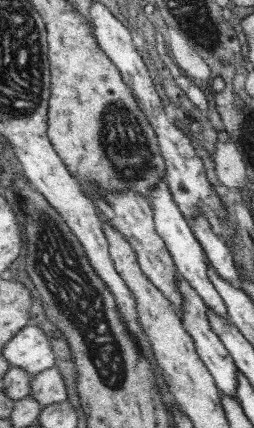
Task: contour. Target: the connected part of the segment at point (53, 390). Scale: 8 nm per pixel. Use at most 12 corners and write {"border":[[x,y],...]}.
{"border":[[56,366],[38,373],[30,396],[44,408],[67,400]]}

